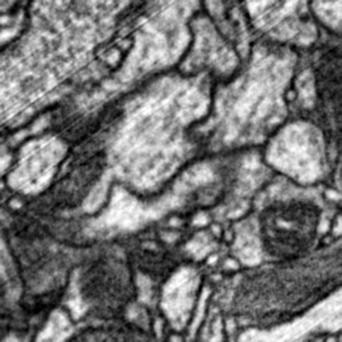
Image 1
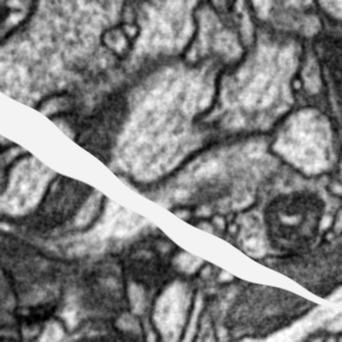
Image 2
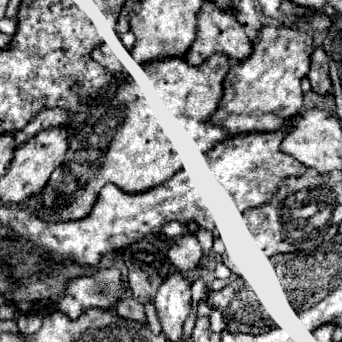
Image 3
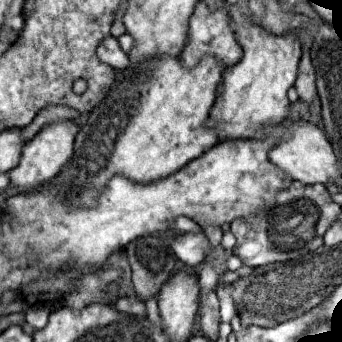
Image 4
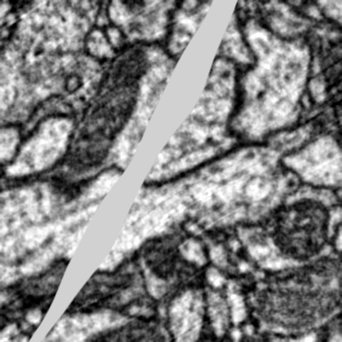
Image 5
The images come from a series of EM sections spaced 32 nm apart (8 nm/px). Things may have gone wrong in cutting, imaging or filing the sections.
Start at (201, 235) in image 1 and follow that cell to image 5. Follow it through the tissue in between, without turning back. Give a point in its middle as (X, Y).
(190, 249)

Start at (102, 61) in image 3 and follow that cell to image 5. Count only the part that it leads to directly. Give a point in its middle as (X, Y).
(97, 43)

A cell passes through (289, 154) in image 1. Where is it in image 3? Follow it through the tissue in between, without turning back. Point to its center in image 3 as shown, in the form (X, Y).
(315, 140)

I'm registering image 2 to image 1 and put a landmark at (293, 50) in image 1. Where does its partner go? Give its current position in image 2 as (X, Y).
(297, 42)

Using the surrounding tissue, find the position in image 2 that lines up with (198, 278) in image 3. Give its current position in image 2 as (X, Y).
(200, 285)

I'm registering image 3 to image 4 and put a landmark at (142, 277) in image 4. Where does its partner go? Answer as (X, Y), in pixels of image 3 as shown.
(139, 279)

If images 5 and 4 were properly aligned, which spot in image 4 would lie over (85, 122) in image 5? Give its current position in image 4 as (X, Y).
(89, 124)

